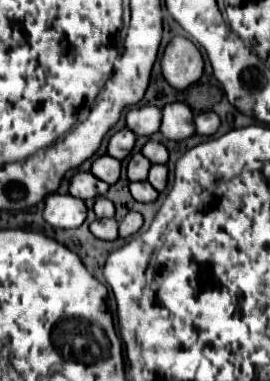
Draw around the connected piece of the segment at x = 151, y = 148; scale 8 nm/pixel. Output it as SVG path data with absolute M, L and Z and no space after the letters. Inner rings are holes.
M149 140L145 146L143 146L143 156L147 156L153 164L167 164L167 160L169 160L169 150L163 146L163 144L159 144L159 142L153 142L153 140Z

